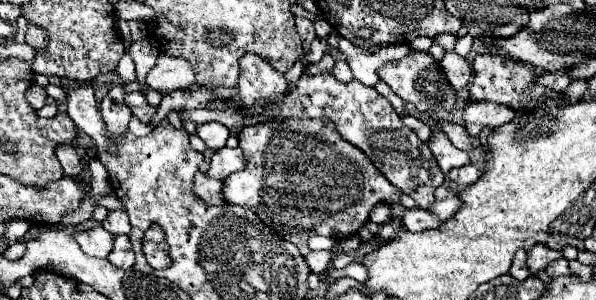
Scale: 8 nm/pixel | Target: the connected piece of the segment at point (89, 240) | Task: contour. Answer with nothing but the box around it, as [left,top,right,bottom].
[74,228,112,258]

